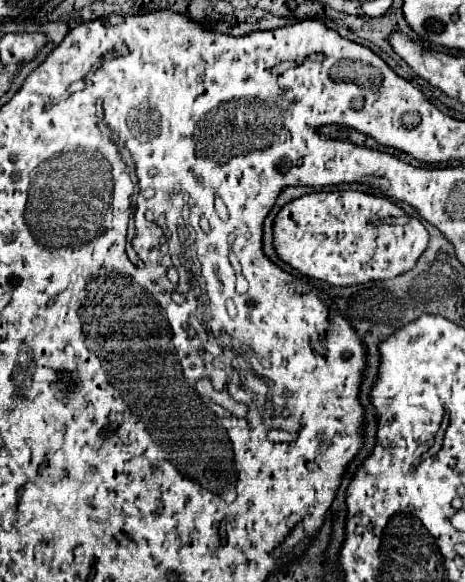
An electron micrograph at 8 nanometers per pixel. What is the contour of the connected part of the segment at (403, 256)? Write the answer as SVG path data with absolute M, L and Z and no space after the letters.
M319 191L287 203L273 223L279 257L299 273L331 285L393 279L415 267L429 243L429 231L387 197L363 191Z

